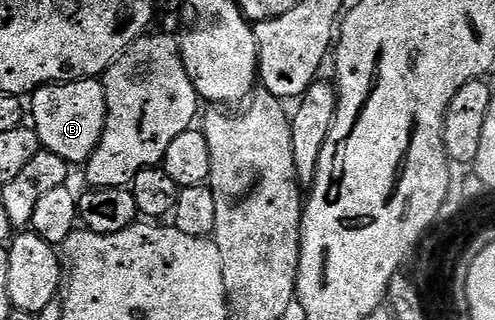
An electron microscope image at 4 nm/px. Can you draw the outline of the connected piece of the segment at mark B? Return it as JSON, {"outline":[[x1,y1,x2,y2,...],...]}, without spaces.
{"outline":[[100,79,61,81,41,85,30,97,30,125,36,130,41,146,58,155,69,166,83,166,98,147,106,123,106,95]]}

